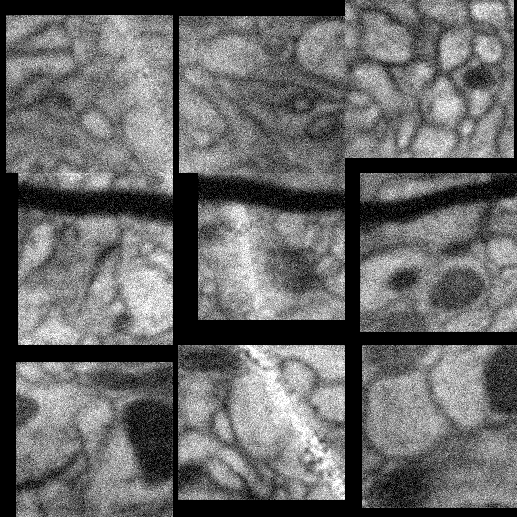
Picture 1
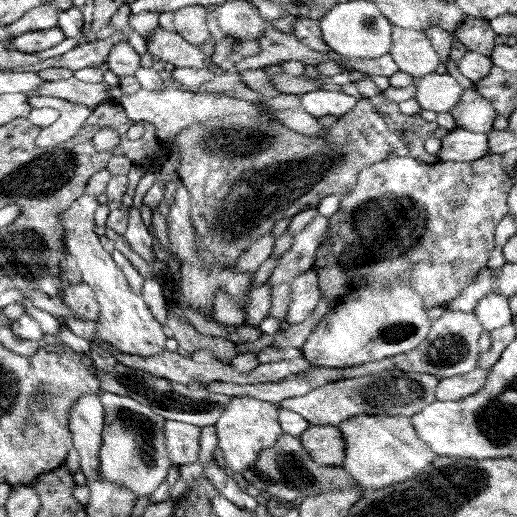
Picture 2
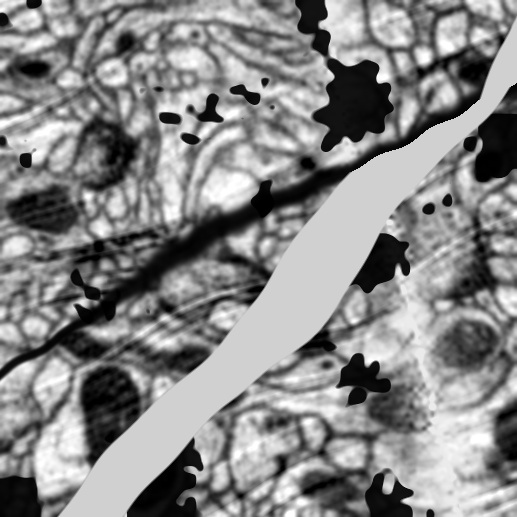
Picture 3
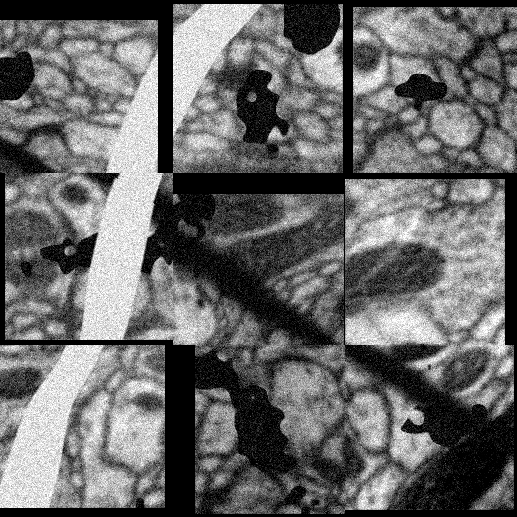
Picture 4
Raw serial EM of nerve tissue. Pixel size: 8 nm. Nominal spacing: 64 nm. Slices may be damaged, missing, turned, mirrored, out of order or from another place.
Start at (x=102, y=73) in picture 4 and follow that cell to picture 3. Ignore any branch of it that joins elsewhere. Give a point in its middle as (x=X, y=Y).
(x=185, y=57)

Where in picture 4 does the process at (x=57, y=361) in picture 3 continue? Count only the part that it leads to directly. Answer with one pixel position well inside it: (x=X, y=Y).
(x=108, y=491)

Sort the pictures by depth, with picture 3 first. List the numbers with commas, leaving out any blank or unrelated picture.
3, 1, 2, 4

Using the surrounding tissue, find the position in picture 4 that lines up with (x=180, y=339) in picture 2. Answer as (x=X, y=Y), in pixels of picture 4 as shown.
(x=229, y=313)

